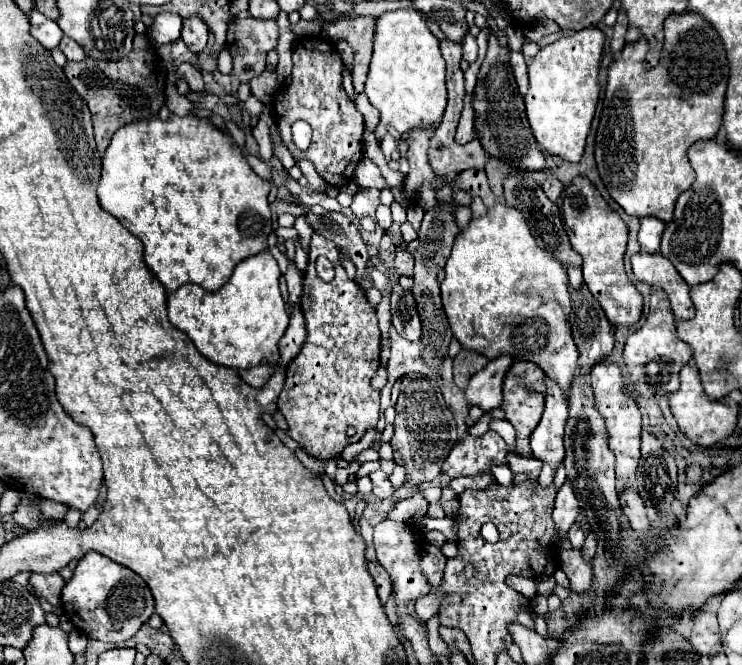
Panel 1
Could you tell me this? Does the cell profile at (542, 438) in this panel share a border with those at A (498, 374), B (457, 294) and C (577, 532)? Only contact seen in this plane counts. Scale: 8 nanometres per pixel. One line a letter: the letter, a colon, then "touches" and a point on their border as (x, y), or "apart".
A: apart
B: touches (558, 384)
C: apart

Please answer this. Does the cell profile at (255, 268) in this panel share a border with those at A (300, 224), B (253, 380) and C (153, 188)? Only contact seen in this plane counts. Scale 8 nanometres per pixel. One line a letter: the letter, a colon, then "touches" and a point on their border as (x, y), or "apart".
A: apart
B: touches (251, 366)
C: touches (225, 283)

